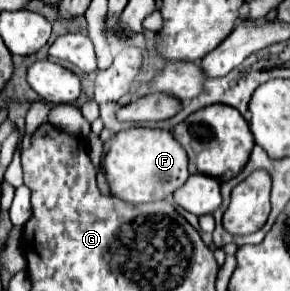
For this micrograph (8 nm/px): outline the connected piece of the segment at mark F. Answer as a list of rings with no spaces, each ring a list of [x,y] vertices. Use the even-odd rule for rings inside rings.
[[[129,127],[115,133],[109,141],[103,143],[103,147],[105,155],[101,161],[101,169],[105,171],[111,195],[127,203],[137,205],[167,199],[189,177],[185,149],[175,141],[171,131]]]

